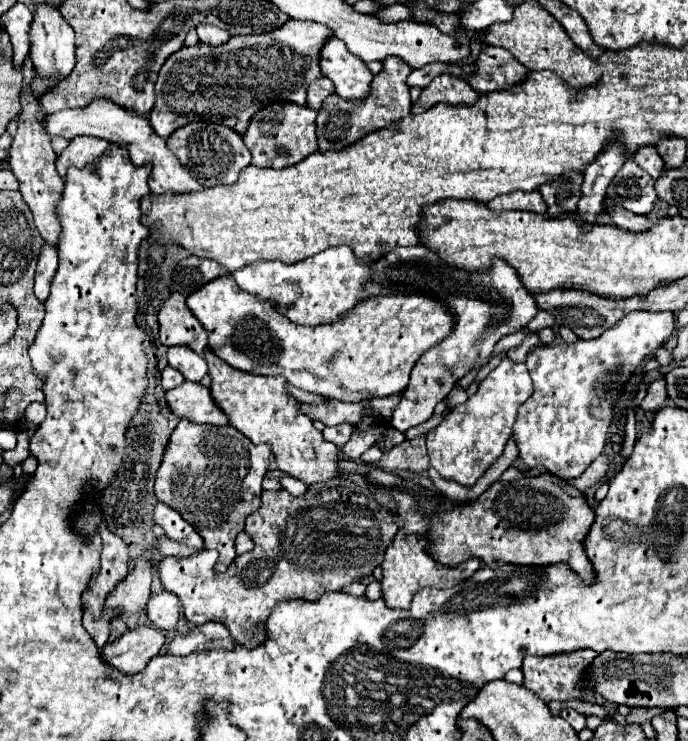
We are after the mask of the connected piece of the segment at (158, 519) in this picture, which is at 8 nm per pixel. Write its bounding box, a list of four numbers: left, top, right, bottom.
[154,504,204,550]

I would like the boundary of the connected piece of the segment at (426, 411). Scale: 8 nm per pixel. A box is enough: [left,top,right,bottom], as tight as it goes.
[364,244,538,432]

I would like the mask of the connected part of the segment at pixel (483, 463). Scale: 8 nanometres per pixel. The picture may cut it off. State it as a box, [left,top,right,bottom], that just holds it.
[426,358,532,486]

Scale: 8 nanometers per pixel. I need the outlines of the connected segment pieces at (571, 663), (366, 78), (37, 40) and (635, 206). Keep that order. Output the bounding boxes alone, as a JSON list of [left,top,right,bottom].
[[522,650,606,704],[320,36,374,100],[28,2,76,80],[606,158,658,214]]

